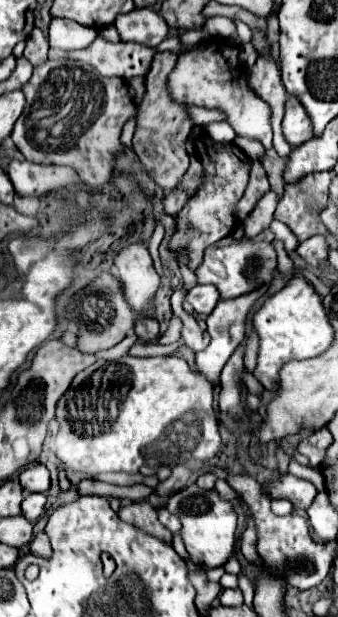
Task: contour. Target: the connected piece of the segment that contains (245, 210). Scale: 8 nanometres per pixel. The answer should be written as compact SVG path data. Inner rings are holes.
M258 160L252 162L252 172L250 172L250 182L248 182L248 188L244 192L244 198L238 200L238 208L234 208L234 216L236 220L244 220L252 208L256 206L256 202L268 192L268 178L266 178L266 172L262 168L262 164Z

